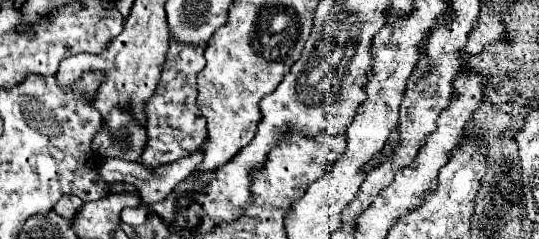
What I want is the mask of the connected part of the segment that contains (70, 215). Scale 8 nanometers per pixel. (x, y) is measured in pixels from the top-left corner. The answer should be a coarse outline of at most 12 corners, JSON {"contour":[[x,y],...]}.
{"contour":[[66,196],[54,206],[54,212],[74,220],[82,208],[78,196]]}

